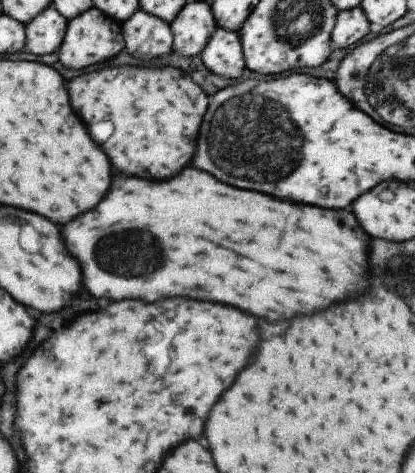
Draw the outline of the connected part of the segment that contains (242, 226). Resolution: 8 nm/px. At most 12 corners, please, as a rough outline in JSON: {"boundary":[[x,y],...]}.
{"boundary":[[186,168],[64,226],[96,298],[270,322],[370,286],[352,212]]}

